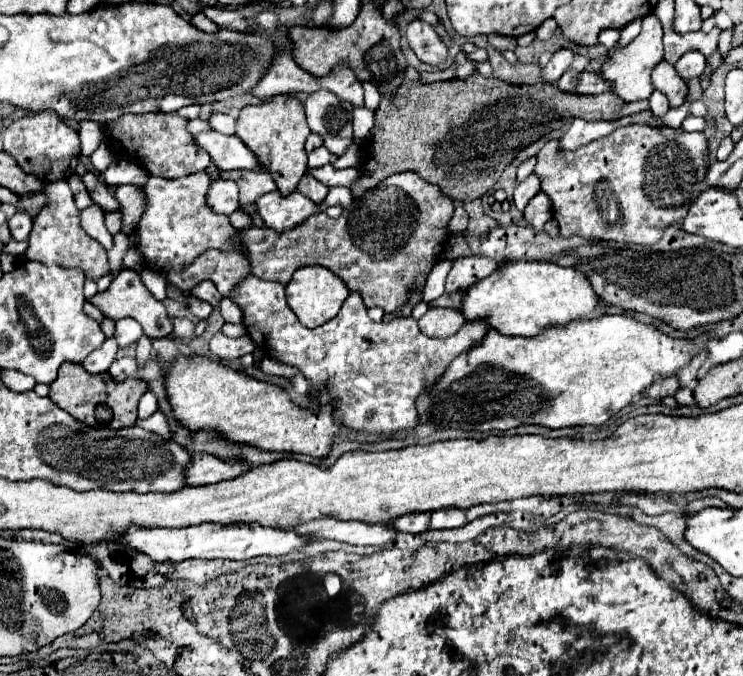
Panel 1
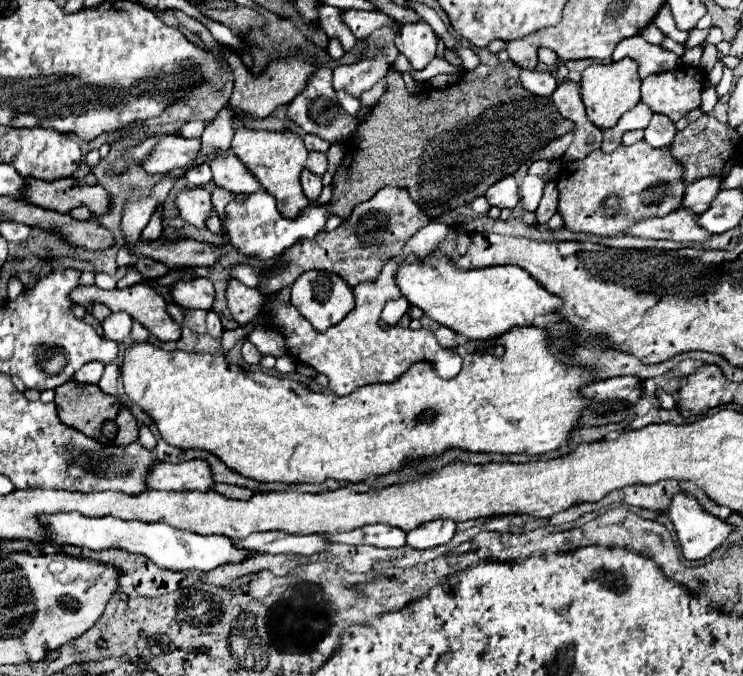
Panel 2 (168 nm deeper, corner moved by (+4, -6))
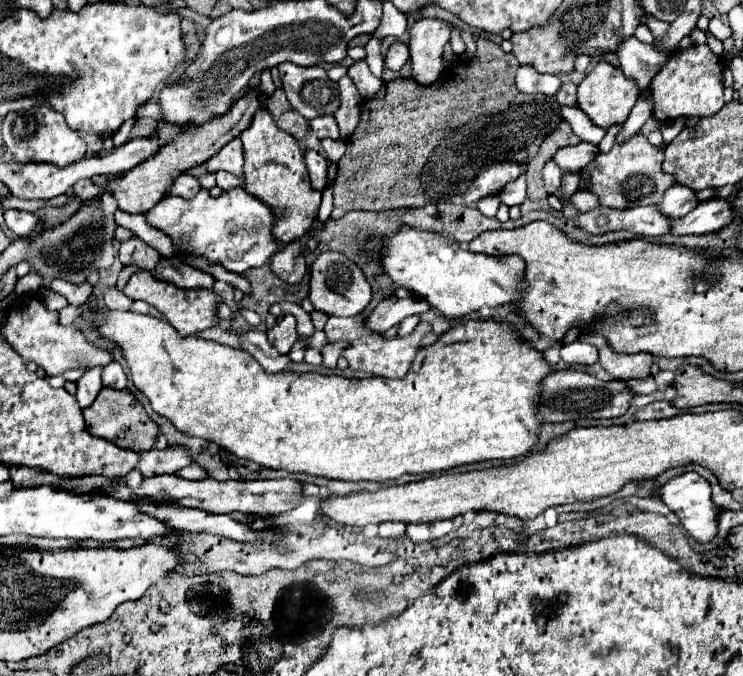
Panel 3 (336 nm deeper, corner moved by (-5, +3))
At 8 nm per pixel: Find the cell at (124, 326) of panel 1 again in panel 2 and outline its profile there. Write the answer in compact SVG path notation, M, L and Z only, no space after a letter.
M118 312L118 314L110 314L104 322L102 322L102 330L104 336L108 340L114 340L118 344L122 344L132 330L132 318L126 312Z

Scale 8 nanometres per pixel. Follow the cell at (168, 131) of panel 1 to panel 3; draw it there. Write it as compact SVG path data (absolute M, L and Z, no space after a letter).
M219 171L217 173L217 185L221 187L221 189L233 189L233 187L241 187L241 179L239 177L235 177L235 175L231 175L231 173L225 173L225 171Z

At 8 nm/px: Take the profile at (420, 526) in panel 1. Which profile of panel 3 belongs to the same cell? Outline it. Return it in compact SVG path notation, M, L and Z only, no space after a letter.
M381 523L379 525L379 537L401 537L405 535L403 523Z

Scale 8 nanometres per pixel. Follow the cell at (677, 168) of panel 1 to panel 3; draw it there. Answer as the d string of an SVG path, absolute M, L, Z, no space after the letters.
M635 135L627 143L617 143L609 153L599 153L583 171L585 183L591 183L591 191L599 195L601 205L607 207L635 207L635 205L655 205L663 199L665 191L675 185L671 175L663 173L663 149L653 147L643 135Z

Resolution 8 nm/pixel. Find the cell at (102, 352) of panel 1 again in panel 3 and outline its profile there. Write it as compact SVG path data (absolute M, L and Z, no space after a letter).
M93 367L93 369L87 369L85 375L77 381L77 403L81 409L93 405L97 393L101 391L101 367Z

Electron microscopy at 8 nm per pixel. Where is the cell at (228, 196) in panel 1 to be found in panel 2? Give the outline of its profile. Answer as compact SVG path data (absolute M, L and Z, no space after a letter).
M186 188L176 198L180 218L196 228L206 228L206 220L210 218L214 204L210 200L210 192L206 188Z

